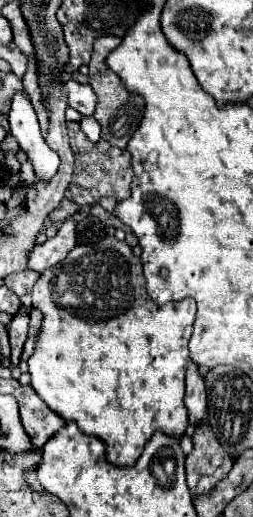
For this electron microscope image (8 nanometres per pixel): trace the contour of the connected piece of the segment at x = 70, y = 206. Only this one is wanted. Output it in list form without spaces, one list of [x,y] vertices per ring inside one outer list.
[[[69,121],[69,135],[71,135],[71,145],[75,151],[75,173],[73,173],[73,181],[67,187],[67,193],[61,201],[61,205],[57,207],[57,221],[67,219],[69,215],[73,215],[75,211],[79,211],[83,205],[93,205],[97,203],[99,197],[113,197],[117,201],[127,199],[129,197],[129,185],[133,179],[133,167],[131,167],[131,153],[127,149],[117,149],[107,145],[103,139],[99,143],[93,143],[87,139],[87,135],[81,131],[77,121]]]

